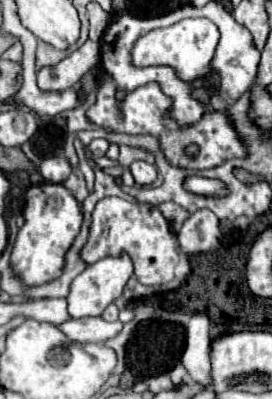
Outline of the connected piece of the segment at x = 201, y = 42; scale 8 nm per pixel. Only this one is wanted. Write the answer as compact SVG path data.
M198 17L198 19L182 19L176 25L164 27L164 29L154 29L148 35L140 37L134 43L134 53L132 53L132 61L138 67L146 67L146 65L170 65L176 69L176 73L190 81L194 77L210 77L210 59L214 55L216 43L218 43L218 27L206 19L206 17Z

